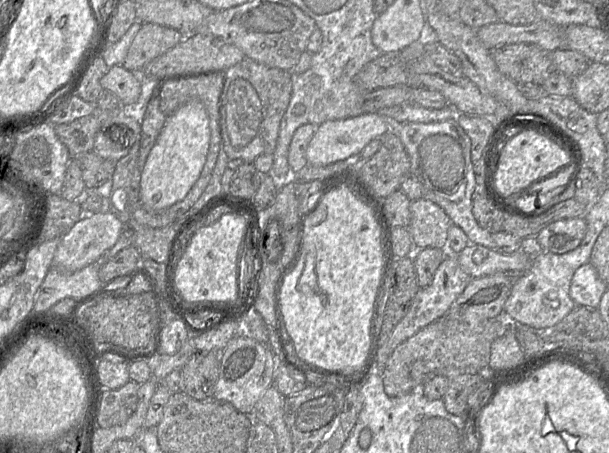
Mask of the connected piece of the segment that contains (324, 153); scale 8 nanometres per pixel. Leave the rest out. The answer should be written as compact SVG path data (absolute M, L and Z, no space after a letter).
M376 112L363 113L346 119L329 120L320 124L309 142L306 158L311 166L321 167L358 157L363 148L373 139L382 138L389 132L389 123Z

